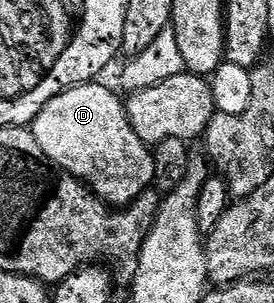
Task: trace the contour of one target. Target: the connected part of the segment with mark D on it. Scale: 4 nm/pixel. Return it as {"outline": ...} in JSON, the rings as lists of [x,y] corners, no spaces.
{"outline":[[[100,81],[85,82],[82,86],[72,86],[59,96],[52,98],[31,123],[31,129],[39,148],[58,170],[66,170],[74,178],[84,182],[98,198],[113,208],[124,208],[135,202],[144,190],[154,185],[153,177],[159,173],[154,151],[135,132],[125,111],[125,102],[117,99]]]}

